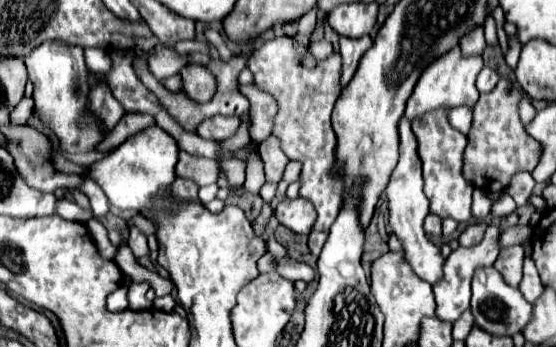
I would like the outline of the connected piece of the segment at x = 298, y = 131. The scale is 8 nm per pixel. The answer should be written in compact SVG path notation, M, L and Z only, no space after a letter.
M275 39L261 47L261 51L253 53L249 63L249 71L253 73L254 85L271 93L279 101L279 113L275 119L273 133L281 139L281 147L289 159L303 163L301 171L301 191L299 195L309 199L315 205L317 221L313 229L329 231L341 209L341 183L331 177L331 169L335 165L335 145L337 137L331 127L331 113L335 101L341 93L341 61L339 53L317 62L313 69L303 69L297 61L297 49L289 39Z

